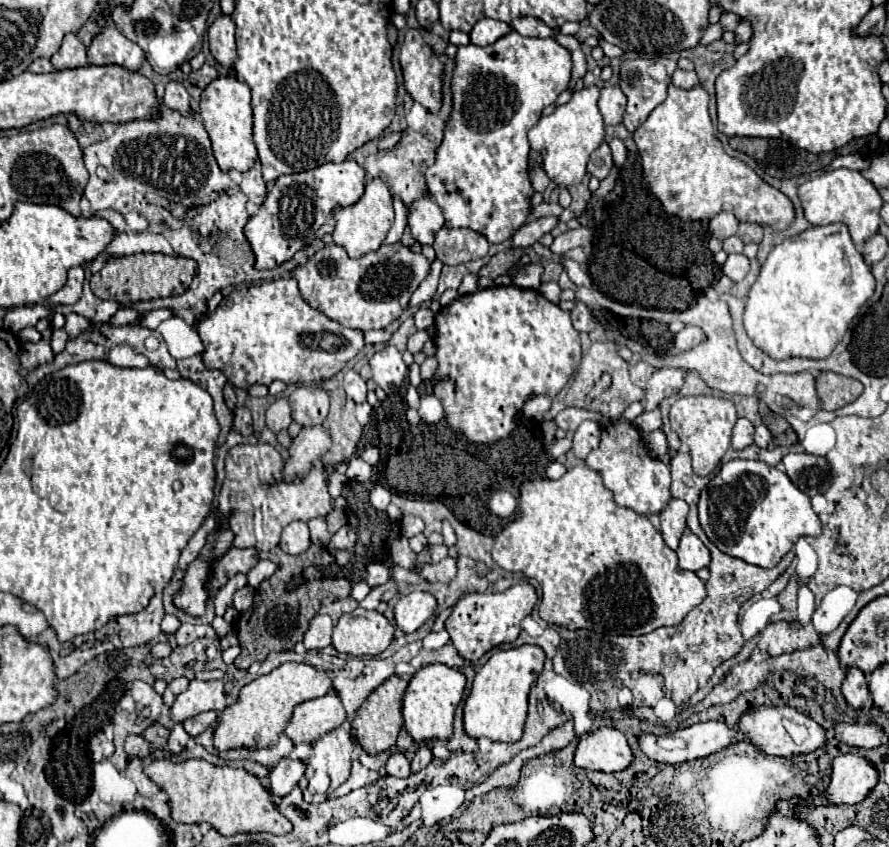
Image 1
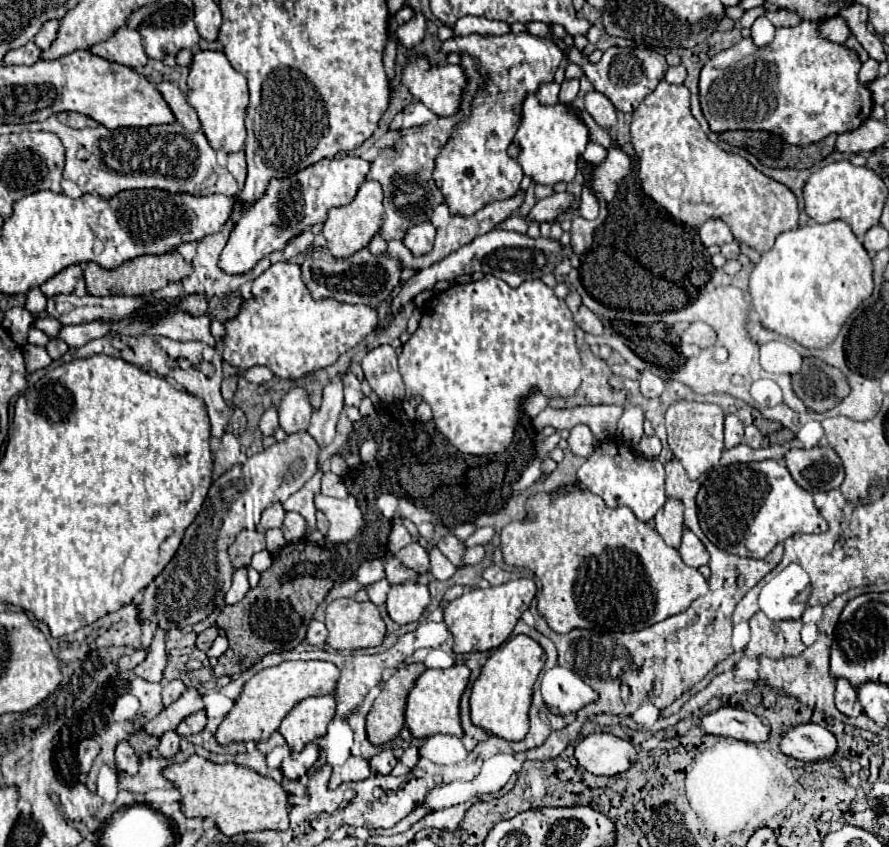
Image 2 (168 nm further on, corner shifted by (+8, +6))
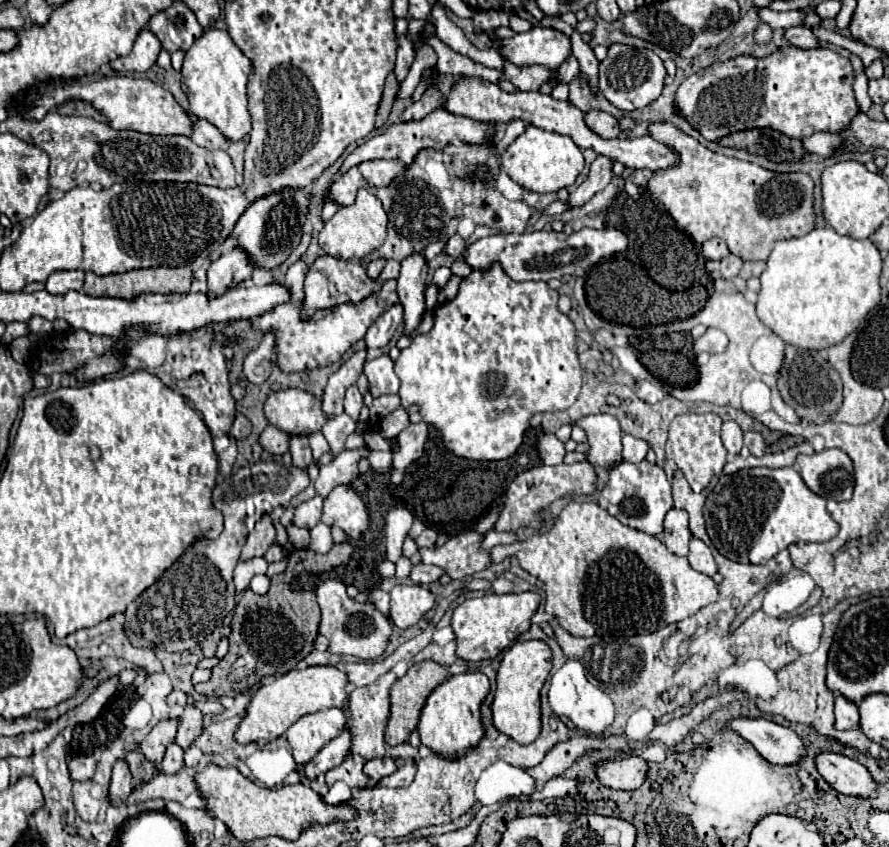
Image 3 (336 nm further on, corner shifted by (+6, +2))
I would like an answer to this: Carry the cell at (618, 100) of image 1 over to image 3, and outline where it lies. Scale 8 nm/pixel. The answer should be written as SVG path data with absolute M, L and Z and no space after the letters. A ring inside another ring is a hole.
M591 110L585 114L585 124L601 138L619 138L619 122L615 116L603 110Z

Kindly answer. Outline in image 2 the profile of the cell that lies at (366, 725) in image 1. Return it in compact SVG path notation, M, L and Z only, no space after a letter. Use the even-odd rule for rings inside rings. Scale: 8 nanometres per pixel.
M407 664L381 684L381 694L367 714L367 738L371 744L381 746L393 740L405 724L405 698L413 682L425 670L423 664Z

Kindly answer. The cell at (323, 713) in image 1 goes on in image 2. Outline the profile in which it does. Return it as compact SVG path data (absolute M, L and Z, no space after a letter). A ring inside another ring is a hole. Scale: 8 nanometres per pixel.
M311 696L301 700L281 722L279 732L287 740L289 748L301 752L305 744L321 738L327 732L329 722L335 716L335 698L327 696Z

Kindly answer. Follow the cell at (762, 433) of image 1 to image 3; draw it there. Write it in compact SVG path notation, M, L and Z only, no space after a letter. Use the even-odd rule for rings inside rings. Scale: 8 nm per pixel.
M745 432L745 446L753 456L763 456L765 454L765 442L759 432Z

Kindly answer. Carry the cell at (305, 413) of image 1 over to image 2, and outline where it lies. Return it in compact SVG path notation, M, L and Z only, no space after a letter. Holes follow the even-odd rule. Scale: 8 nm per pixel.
M295 386L281 398L279 422L287 434L307 430L311 414L313 414L313 408L311 408L309 392L305 388Z

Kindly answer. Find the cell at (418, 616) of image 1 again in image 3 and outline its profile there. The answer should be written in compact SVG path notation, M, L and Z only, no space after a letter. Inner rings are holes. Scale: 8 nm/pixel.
M397 584L391 590L391 620L399 628L415 626L433 604L435 596L429 588L419 584Z

